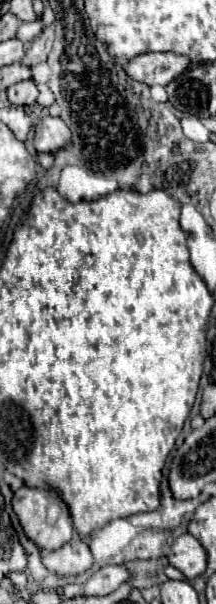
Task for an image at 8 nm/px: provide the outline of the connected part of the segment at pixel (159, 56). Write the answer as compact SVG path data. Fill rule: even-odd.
M145 53L127 65L127 75L145 85L167 85L191 65L191 59L179 53Z

